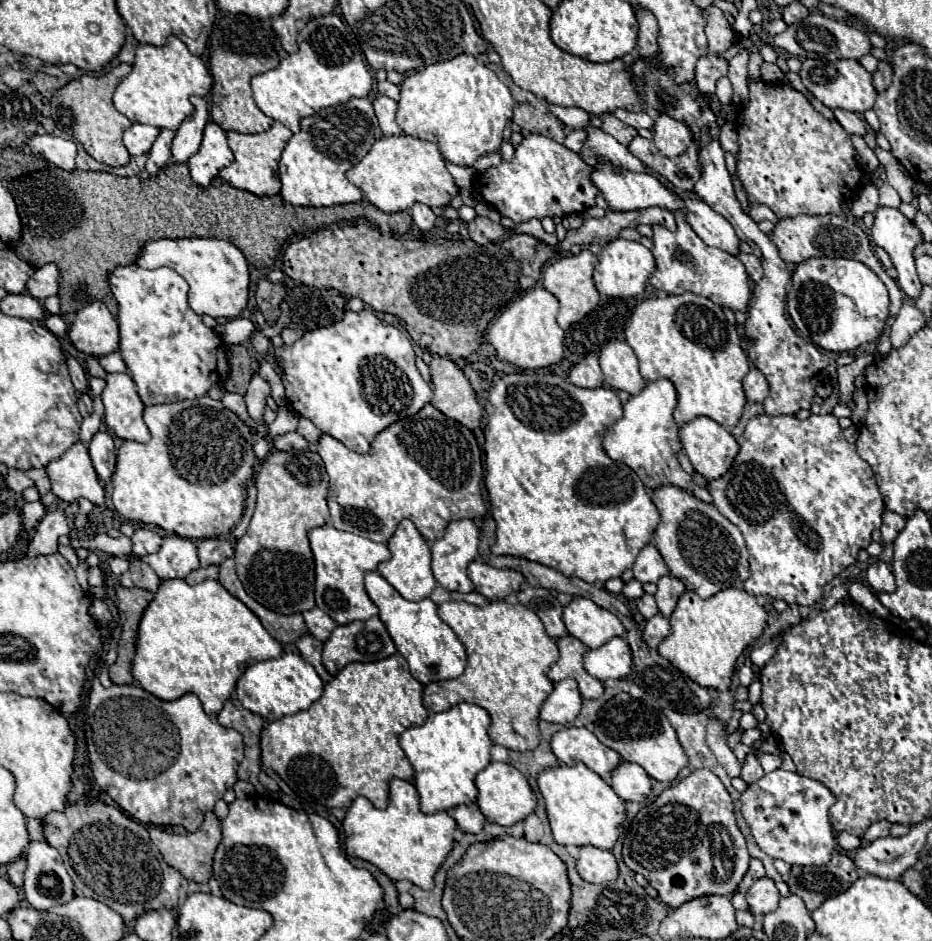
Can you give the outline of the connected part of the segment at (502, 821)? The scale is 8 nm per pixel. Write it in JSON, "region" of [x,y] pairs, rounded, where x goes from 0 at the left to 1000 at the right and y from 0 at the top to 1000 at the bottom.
{"region":[[[526,811],[511,824],[511,838],[513,838],[513,858],[519,862],[519,868],[532,877],[552,877],[567,868],[575,858],[575,847],[569,841],[564,826],[545,811]]]}

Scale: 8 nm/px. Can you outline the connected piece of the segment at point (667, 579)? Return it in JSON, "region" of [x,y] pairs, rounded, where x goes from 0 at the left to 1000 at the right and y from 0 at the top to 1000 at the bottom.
{"region":[[[712,611],[712,613],[708,613],[706,615],[706,628],[704,628],[704,643],[706,643],[706,647],[708,647],[708,654],[710,656],[719,656],[721,654],[721,649],[723,649],[723,645],[725,645],[725,639],[727,639],[727,634],[736,628],[736,624],[734,624],[734,620],[730,617],[730,615],[725,615],[725,613],[721,613],[721,611]]]}

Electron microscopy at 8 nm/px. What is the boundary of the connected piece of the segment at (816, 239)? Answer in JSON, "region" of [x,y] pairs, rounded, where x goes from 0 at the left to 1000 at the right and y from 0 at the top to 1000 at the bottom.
{"region":[[[856,228],[856,231],[843,231],[837,233],[830,241],[830,245],[826,248],[826,254],[830,256],[830,260],[837,267],[837,273],[843,279],[858,279],[865,277],[869,273],[910,273],[910,275],[918,275],[925,277],[927,282],[931,282],[942,294],[944,299],[951,303],[953,311],[955,311],[955,335],[961,335],[968,326],[968,309],[961,303],[959,296],[955,296],[946,284],[946,279],[938,273],[936,265],[933,265],[933,254],[931,250],[921,241],[916,231],[897,231],[897,228],[878,228],[878,231],[867,231],[867,228]]]}

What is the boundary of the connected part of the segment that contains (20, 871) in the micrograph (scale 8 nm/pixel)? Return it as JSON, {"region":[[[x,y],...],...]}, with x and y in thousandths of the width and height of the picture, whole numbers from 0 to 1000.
{"region":[[[19,911],[17,915],[13,915],[9,919],[9,934],[17,943],[24,943],[24,938],[26,938],[26,926],[28,926],[28,913],[26,911]]]}

